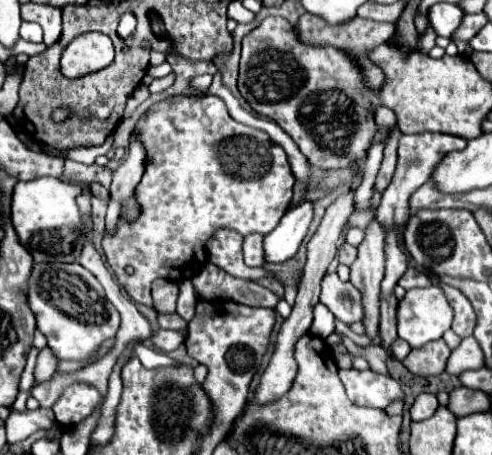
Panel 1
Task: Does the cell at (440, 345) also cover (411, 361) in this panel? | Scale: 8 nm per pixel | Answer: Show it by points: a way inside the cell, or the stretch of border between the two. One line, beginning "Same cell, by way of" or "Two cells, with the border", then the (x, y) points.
Same cell, by way of (427, 354)

